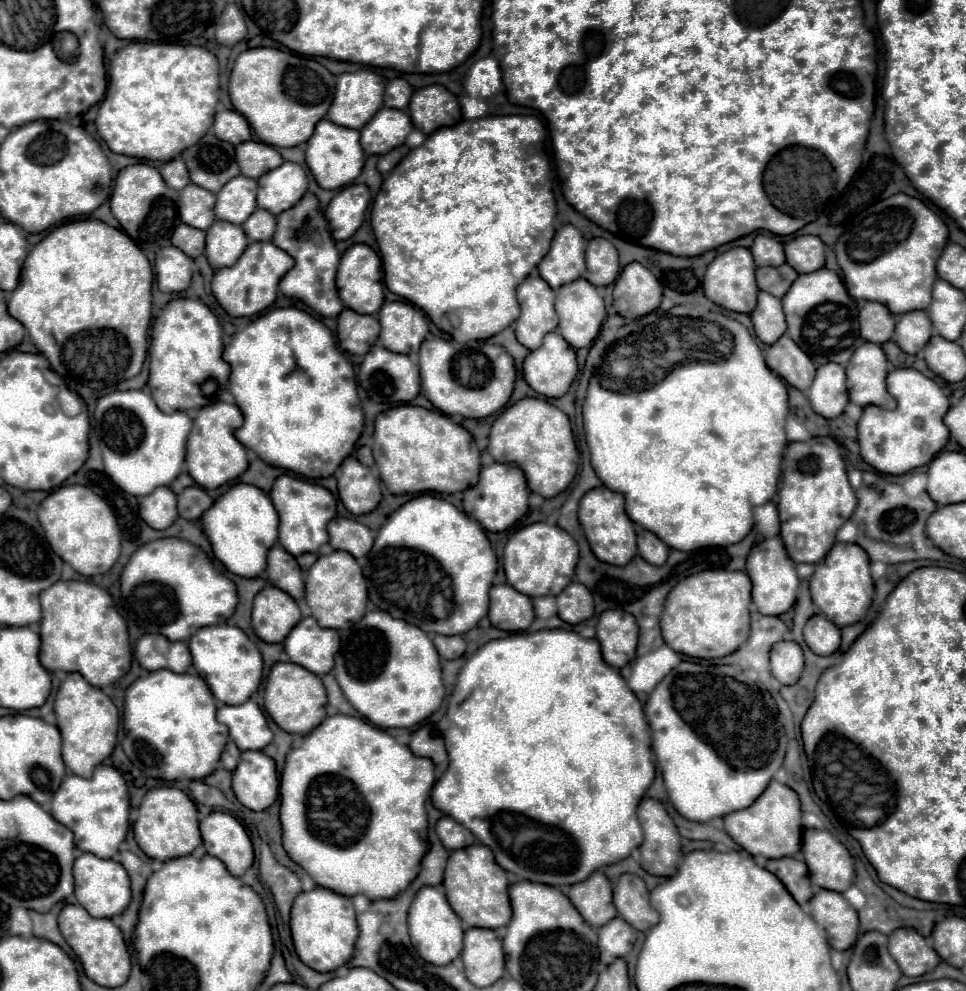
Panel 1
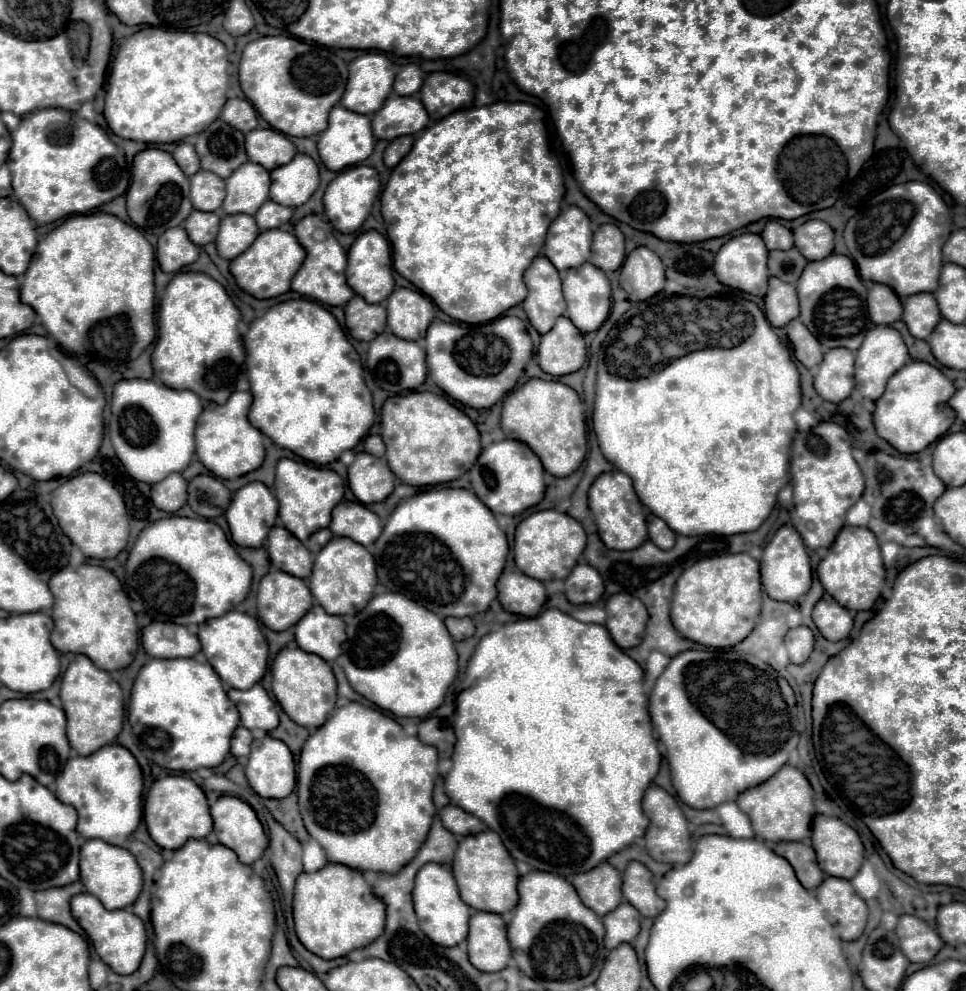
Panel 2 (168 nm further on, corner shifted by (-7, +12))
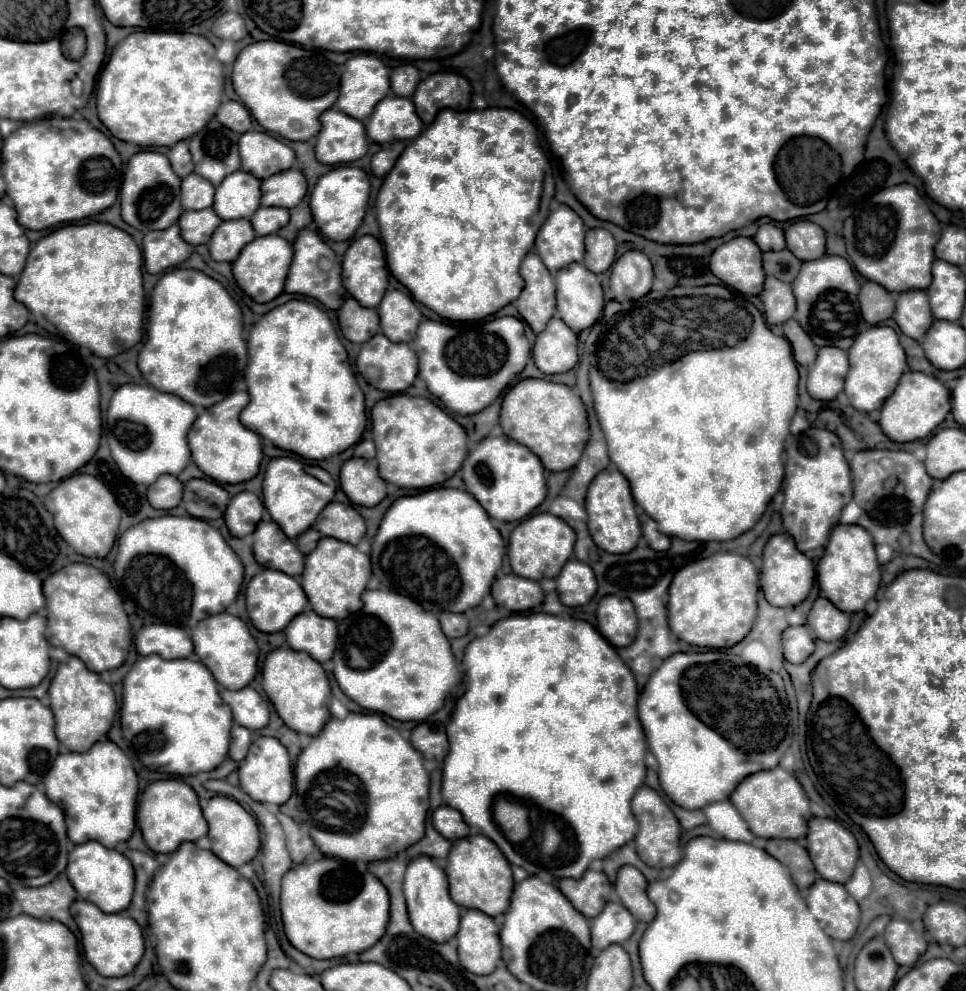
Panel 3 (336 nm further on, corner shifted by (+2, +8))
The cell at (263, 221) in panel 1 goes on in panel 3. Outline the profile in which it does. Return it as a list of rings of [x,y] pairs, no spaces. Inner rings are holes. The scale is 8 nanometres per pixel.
[[[260,206],[250,222],[252,222],[252,228],[258,236],[268,236],[268,234],[276,234],[282,226],[286,226],[290,220],[290,214],[286,208],[264,208]]]

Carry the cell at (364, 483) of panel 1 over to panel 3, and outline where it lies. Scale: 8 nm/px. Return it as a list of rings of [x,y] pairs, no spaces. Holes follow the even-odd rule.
[[[346,460],[340,470],[340,486],[350,502],[358,506],[376,506],[386,496],[386,482],[378,476],[376,460]]]

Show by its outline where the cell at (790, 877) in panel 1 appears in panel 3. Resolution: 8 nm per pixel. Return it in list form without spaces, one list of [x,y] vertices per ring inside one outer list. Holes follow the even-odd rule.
[[[772,838],[766,842],[766,852],[774,856],[778,862],[790,868],[794,884],[804,890],[810,888],[816,880],[816,870],[812,860],[808,858],[808,852],[796,842],[796,840],[784,840],[784,838]]]

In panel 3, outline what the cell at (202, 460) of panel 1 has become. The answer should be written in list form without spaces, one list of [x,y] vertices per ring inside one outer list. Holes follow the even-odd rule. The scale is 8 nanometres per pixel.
[[[232,392],[228,400],[222,400],[220,404],[214,404],[212,408],[204,410],[188,432],[188,446],[190,446],[194,464],[208,478],[220,484],[238,484],[238,482],[250,480],[258,474],[258,468],[260,468],[260,460],[262,460],[260,436],[244,428],[238,420],[246,404],[248,404],[248,392]]]

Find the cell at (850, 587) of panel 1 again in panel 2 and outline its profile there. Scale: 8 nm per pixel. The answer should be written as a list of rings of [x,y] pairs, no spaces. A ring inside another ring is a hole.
[[[843,526],[837,540],[829,546],[829,554],[821,560],[817,576],[827,594],[831,594],[847,610],[871,610],[881,594],[885,580],[885,566],[879,550],[879,542],[869,528]]]

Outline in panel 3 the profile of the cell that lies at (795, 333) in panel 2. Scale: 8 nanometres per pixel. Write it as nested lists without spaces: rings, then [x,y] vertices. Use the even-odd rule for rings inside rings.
[[[788,320],[782,326],[784,326],[784,336],[792,344],[794,360],[802,366],[810,366],[816,360],[816,350],[818,350],[814,346],[814,342],[810,340],[810,336],[800,328],[800,324],[796,320]]]

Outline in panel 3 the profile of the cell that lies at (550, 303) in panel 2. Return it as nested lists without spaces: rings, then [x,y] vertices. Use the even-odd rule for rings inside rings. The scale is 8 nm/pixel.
[[[530,252],[524,258],[520,266],[520,276],[526,284],[514,306],[518,308],[520,316],[528,322],[528,326],[534,330],[534,334],[540,334],[556,312],[554,280],[548,268],[544,268],[540,256],[536,256],[534,252]]]

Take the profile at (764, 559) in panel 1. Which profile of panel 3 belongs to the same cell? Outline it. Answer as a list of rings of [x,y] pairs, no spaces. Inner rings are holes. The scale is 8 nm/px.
[[[786,532],[770,536],[762,552],[762,568],[760,568],[760,588],[766,600],[772,606],[796,606],[800,604],[814,584],[814,564],[796,550],[794,538]]]

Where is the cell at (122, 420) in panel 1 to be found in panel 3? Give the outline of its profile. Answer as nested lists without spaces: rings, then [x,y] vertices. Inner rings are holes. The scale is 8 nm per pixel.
[[[124,384],[112,396],[112,414],[108,404],[104,434],[120,472],[134,484],[150,486],[162,474],[178,476],[186,468],[190,460],[186,434],[194,420],[194,406],[184,404],[180,396],[160,392],[152,386]]]

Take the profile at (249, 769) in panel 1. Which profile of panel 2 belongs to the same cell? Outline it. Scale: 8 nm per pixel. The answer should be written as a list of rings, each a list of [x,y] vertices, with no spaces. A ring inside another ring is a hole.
[[[271,736],[253,740],[245,774],[249,786],[261,798],[285,798],[293,792],[297,782],[291,750],[285,742]]]

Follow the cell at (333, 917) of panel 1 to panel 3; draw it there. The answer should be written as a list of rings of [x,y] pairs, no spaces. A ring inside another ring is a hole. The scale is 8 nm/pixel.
[[[324,856],[312,864],[294,866],[282,880],[280,910],[286,936],[294,948],[310,958],[324,960],[364,952],[384,934],[388,908],[388,890],[362,862],[352,864]]]

